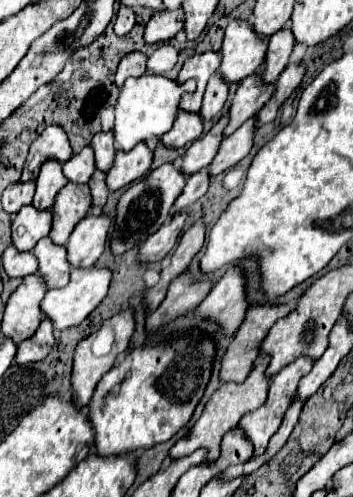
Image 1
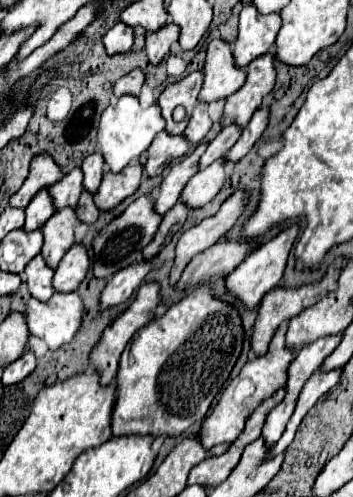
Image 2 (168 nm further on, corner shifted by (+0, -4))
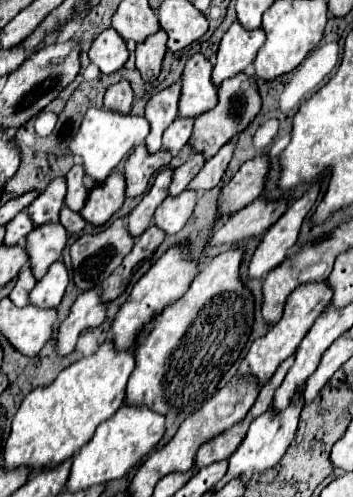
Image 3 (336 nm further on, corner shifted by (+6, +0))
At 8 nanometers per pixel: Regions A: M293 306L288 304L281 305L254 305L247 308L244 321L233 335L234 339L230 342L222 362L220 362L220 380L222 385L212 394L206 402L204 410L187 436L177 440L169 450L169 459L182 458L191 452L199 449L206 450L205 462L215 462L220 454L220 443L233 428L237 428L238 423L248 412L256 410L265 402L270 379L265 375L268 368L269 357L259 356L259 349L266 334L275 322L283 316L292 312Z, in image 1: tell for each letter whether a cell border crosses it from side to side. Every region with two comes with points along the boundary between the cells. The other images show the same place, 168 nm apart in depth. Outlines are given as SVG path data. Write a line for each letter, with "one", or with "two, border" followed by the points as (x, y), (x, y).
A: two, border (259, 356), (242, 381), (222, 383)

